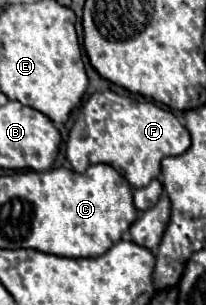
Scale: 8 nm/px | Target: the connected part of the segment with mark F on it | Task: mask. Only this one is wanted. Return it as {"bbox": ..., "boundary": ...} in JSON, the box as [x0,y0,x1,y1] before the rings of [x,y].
{"bbox":[66,91,190,187],"boundary":[[[116,91],[94,93],[70,131],[66,143],[66,157],[72,169],[84,173],[90,165],[108,163],[118,169],[132,187],[144,187],[160,175],[160,161],[170,155],[182,155],[190,147],[190,133],[168,109],[152,101],[130,99]]]}

